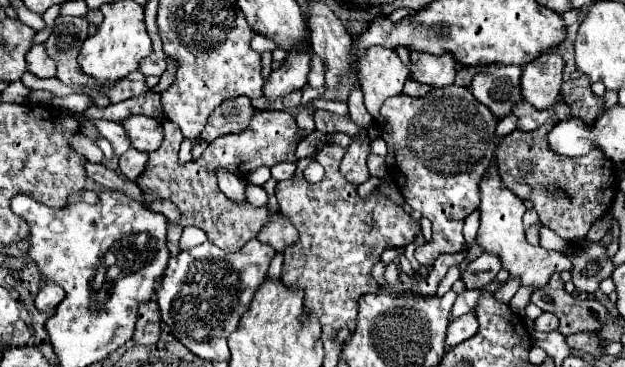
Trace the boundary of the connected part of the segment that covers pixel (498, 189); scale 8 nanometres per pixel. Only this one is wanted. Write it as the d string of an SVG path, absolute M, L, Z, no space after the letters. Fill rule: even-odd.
M486 175L480 183L480 229L478 229L478 243L484 247L486 253L498 255L502 269L510 273L510 277L518 277L520 285L540 289L550 281L550 277L560 271L558 267L572 267L572 263L560 253L560 251L548 251L540 245L530 245L524 235L522 227L522 215L524 215L524 203L520 197L514 197L510 189L506 189L498 177Z

